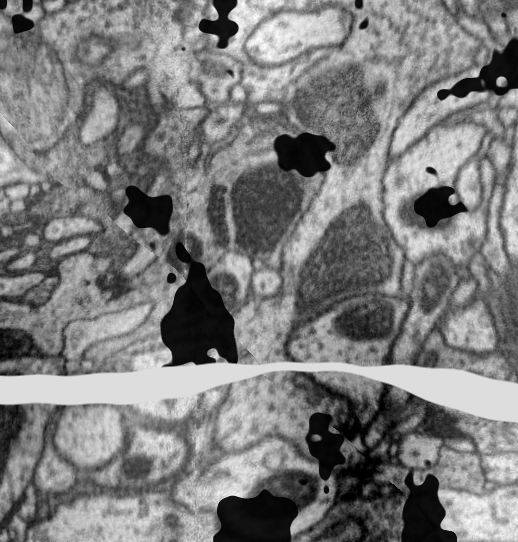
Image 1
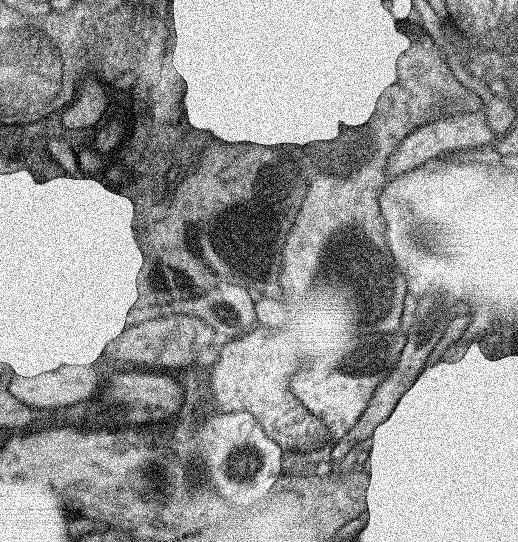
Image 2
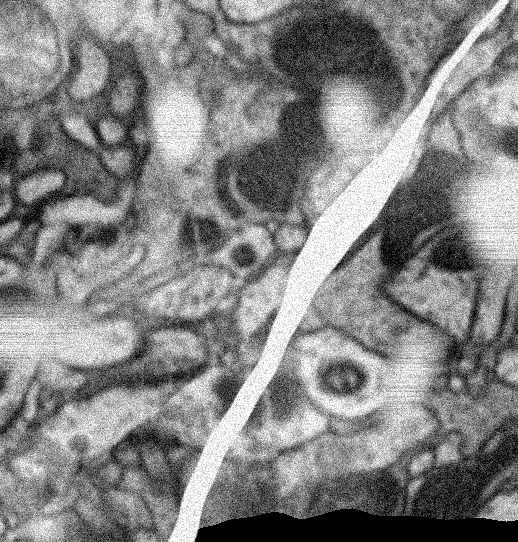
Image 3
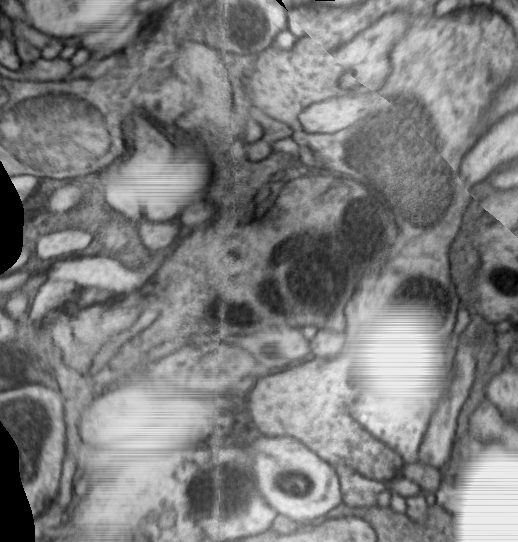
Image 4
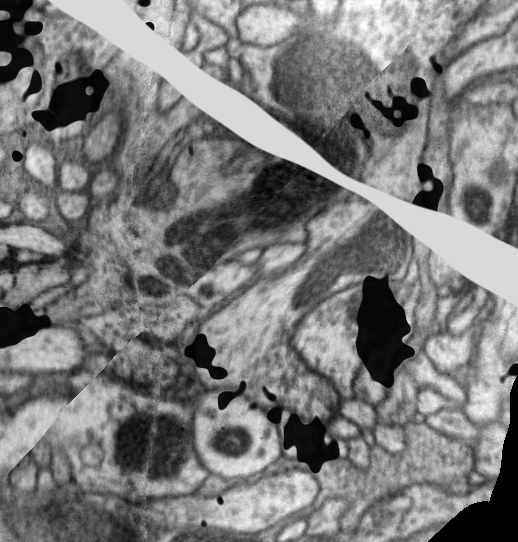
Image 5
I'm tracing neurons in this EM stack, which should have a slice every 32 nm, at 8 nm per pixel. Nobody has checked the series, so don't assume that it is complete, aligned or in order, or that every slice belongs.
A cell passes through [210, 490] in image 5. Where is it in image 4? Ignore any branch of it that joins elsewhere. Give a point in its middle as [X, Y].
[282, 526]

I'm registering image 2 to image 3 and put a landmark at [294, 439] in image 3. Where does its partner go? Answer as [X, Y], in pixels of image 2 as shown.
[199, 523]

